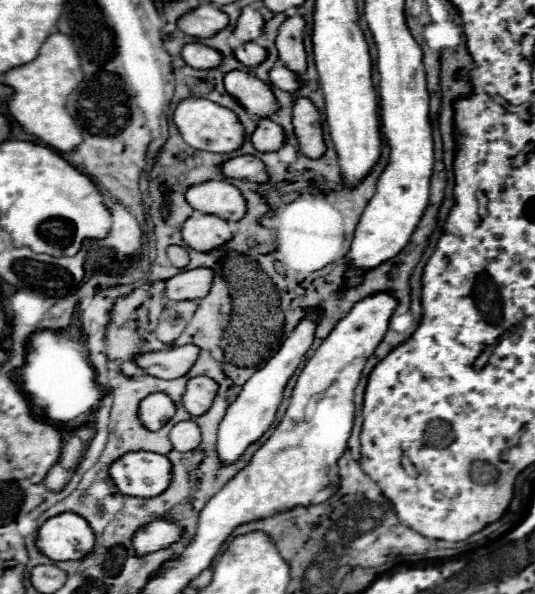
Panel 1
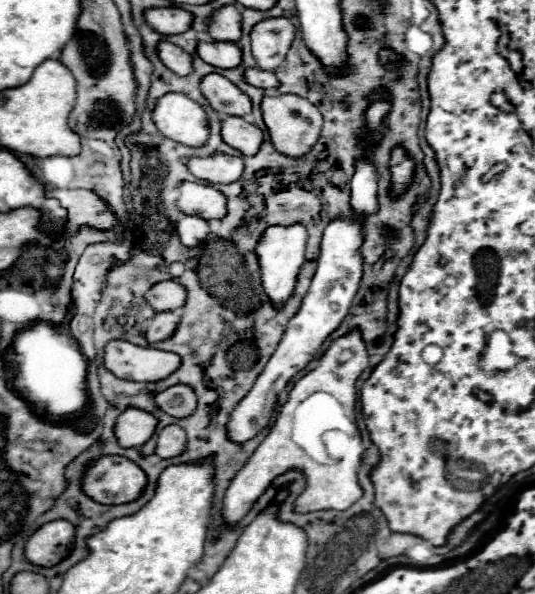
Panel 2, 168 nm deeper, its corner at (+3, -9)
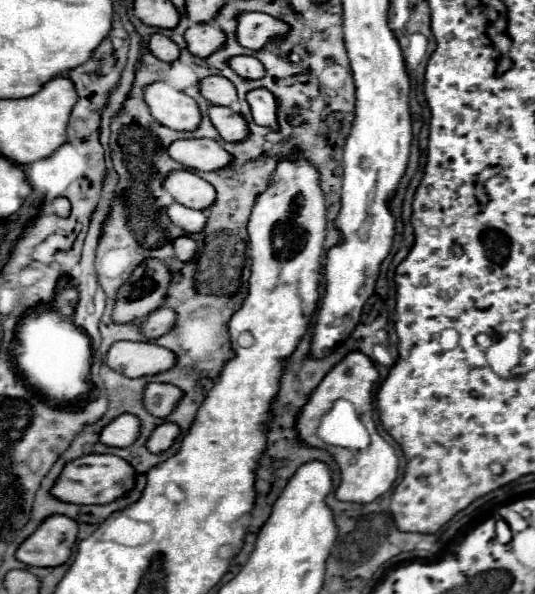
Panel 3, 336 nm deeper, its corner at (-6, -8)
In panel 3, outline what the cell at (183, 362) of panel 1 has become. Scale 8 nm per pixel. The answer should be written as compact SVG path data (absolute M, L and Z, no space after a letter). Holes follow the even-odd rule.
M116 341L106 355L106 365L124 377L146 377L172 369L176 359L174 351L156 343Z

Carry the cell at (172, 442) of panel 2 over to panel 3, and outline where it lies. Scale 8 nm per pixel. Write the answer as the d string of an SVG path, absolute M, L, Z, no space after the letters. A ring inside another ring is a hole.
M162 423L158 425L158 429L150 435L146 447L150 453L164 453L166 449L170 449L170 445L174 443L174 439L180 435L180 427L176 423Z

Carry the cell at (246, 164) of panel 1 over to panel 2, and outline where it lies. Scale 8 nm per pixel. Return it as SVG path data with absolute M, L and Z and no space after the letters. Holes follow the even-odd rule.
M211 154L211 156L193 156L187 162L189 172L207 182L221 182L229 184L239 180L243 174L243 160L239 156L229 156L229 154Z

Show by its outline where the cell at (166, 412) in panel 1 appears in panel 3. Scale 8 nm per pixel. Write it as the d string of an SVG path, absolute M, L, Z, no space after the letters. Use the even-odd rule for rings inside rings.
M124 413L116 417L108 427L102 431L102 443L110 447L130 447L140 435L140 421L138 417Z

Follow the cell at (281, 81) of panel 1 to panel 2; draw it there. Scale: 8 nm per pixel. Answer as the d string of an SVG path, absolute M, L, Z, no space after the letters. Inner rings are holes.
M257 66L253 68L247 68L245 74L243 74L245 82L249 82L251 86L257 86L257 88L263 88L263 90L269 90L269 88L277 88L279 86L279 80L275 78L273 72L267 72L267 70L261 70Z

